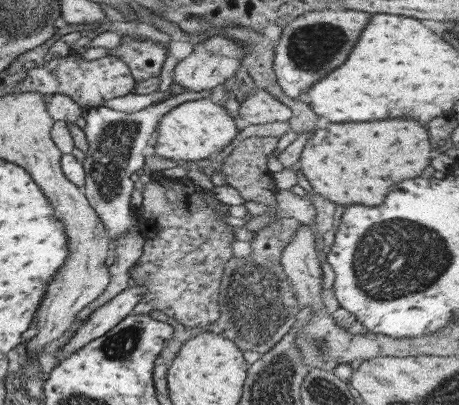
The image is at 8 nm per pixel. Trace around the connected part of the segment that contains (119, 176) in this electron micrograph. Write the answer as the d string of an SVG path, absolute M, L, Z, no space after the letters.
M162 100L133 113L124 113L101 105L84 109L80 114L85 120L82 131L87 142L87 150L81 162L84 170L81 191L102 222L103 230L109 238L110 252L105 261L107 266L114 259L114 240L137 224L135 212L133 215L129 213L129 207L132 208L130 196L137 188L134 172L142 167L143 157L152 142L156 124L166 111Z

